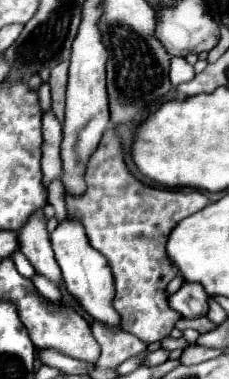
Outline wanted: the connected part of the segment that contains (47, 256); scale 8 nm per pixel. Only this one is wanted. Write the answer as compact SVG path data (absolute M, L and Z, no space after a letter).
M36 212L30 216L28 224L18 232L20 236L20 252L30 260L30 264L36 268L36 274L46 276L56 286L62 286L62 274L58 264L54 262L54 252L50 246L50 238L46 232L46 220L42 218L42 212Z

